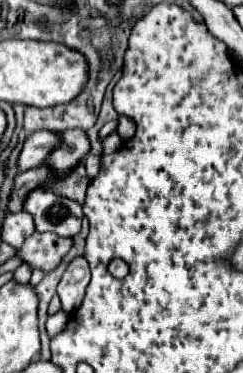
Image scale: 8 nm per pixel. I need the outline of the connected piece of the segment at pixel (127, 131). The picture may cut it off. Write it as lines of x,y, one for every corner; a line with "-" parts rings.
120,116
118,122
120,122
120,124
118,124
118,134
120,134
122,140
128,140
128,138
132,138
132,136
136,134
136,124
134,124
132,118

